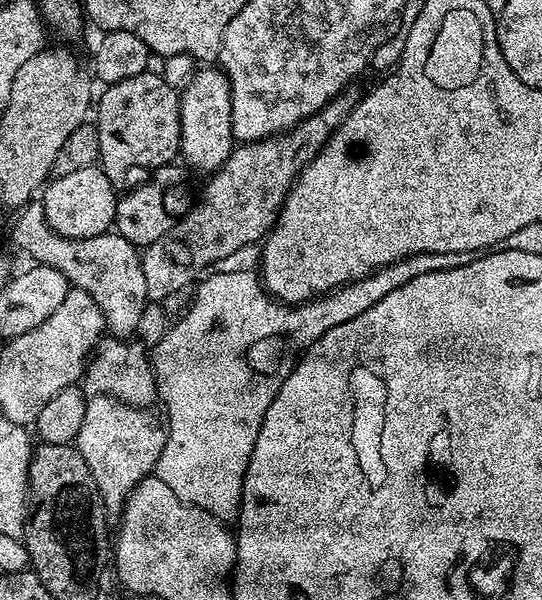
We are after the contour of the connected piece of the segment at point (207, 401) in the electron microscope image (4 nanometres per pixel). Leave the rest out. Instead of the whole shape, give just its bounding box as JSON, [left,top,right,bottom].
[149,252,475,521]

